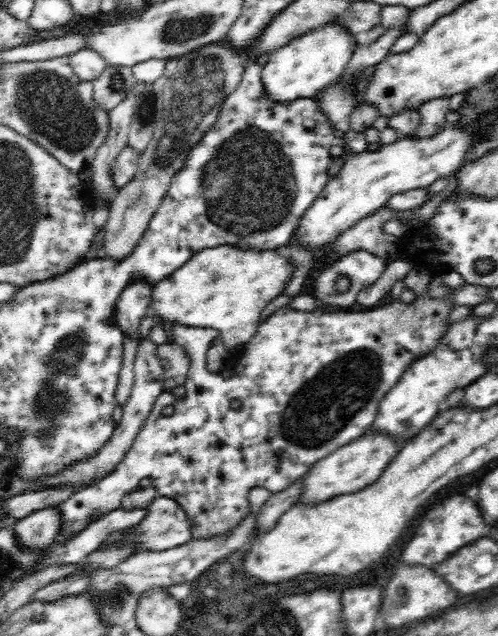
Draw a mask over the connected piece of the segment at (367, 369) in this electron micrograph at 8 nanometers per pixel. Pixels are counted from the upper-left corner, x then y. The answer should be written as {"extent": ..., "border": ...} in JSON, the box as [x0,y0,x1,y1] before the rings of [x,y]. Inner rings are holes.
{"extent":[58,271,457,540],"border":[[[439,271],[431,274],[426,292],[420,293],[413,301],[408,303],[402,301],[400,298],[394,297],[386,300],[381,306],[378,305],[371,308],[362,309],[357,307],[342,309],[320,304],[310,312],[297,310],[290,304],[281,306],[268,313],[268,318],[257,326],[256,334],[252,337],[252,340],[246,343],[244,366],[238,370],[238,376],[232,378],[232,380],[234,380],[234,382],[232,382],[232,388],[228,388],[228,382],[226,382],[226,380],[220,380],[220,376],[212,374],[212,372],[207,369],[202,357],[202,350],[207,348],[210,342],[216,339],[217,331],[206,328],[192,328],[171,322],[172,326],[170,326],[170,330],[172,332],[172,342],[184,347],[184,349],[188,351],[190,359],[192,359],[190,372],[188,372],[188,376],[183,384],[185,388],[184,395],[178,397],[168,390],[160,394],[154,404],[154,408],[150,410],[150,414],[148,414],[144,426],[140,428],[136,440],[133,441],[130,450],[128,450],[126,457],[120,464],[118,464],[108,476],[94,481],[93,484],[83,488],[80,492],[72,494],[66,502],[58,506],[59,534],[61,534],[61,536],[75,537],[83,530],[86,530],[86,527],[90,526],[90,523],[112,512],[112,510],[118,509],[121,498],[127,492],[138,489],[138,484],[140,484],[142,478],[150,478],[152,481],[151,486],[157,490],[158,495],[175,500],[182,507],[182,510],[185,510],[186,518],[189,518],[188,522],[191,526],[191,540],[208,540],[208,538],[216,538],[216,536],[220,536],[220,534],[230,534],[232,530],[236,530],[236,528],[244,522],[244,518],[246,518],[250,512],[254,511],[252,504],[250,504],[248,500],[248,494],[250,494],[252,488],[259,486],[260,488],[267,488],[273,493],[282,492],[282,490],[290,488],[296,480],[304,476],[307,470],[311,469],[312,465],[316,465],[316,462],[327,457],[328,454],[334,452],[336,449],[346,446],[350,441],[355,441],[356,438],[360,438],[361,435],[368,433],[382,397],[399,381],[402,374],[404,374],[416,360],[422,356],[427,356],[430,352],[434,352],[434,350],[440,346],[440,340],[446,338],[448,330],[453,326],[450,315],[456,305],[457,304],[454,303],[454,289],[444,283],[441,271]],[[232,400],[242,402],[240,410],[234,410],[230,407]]]}

